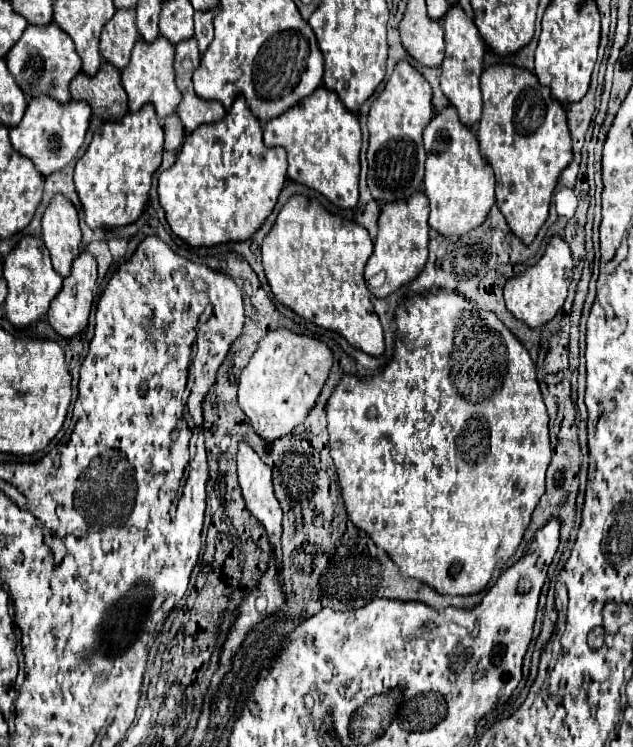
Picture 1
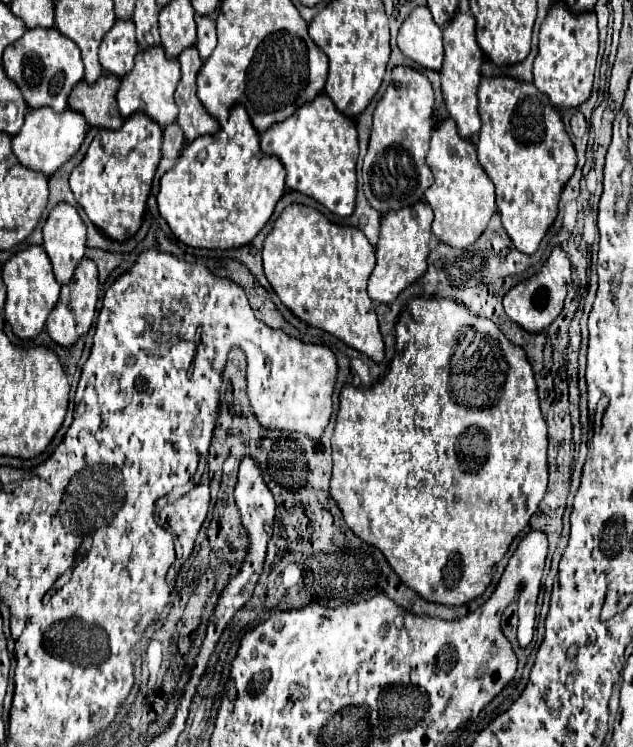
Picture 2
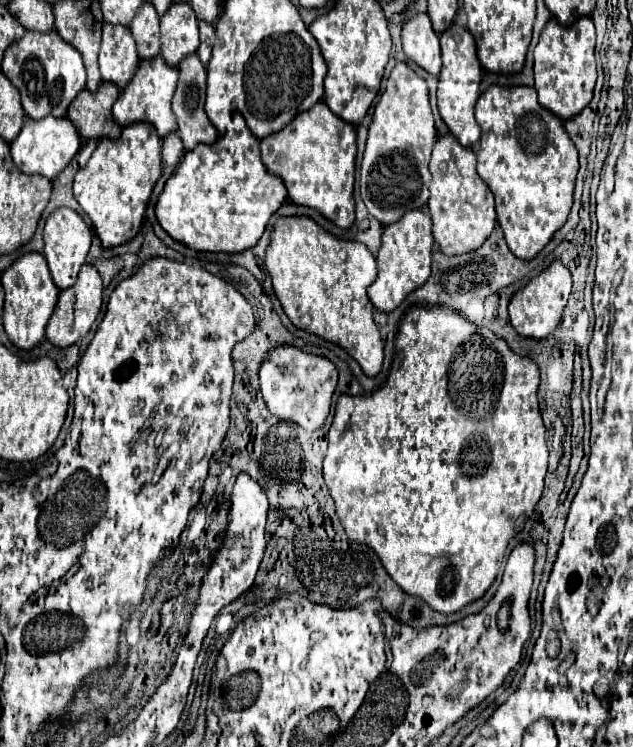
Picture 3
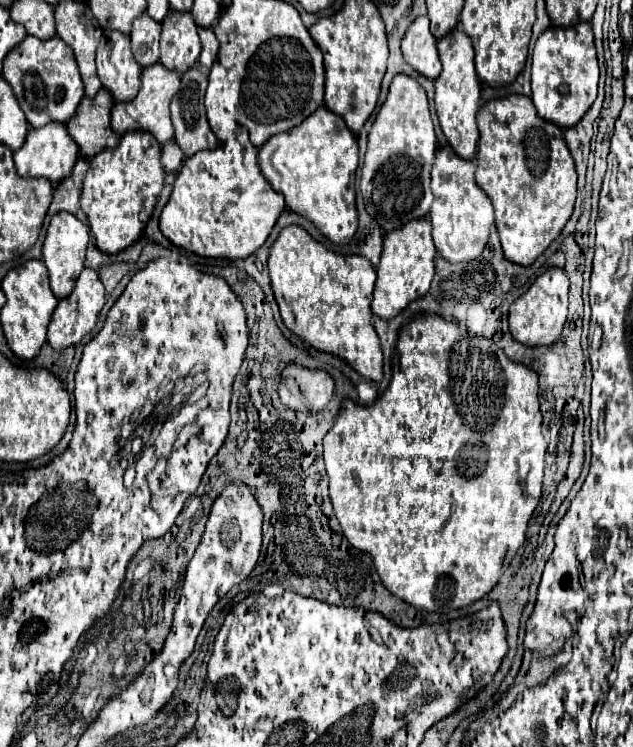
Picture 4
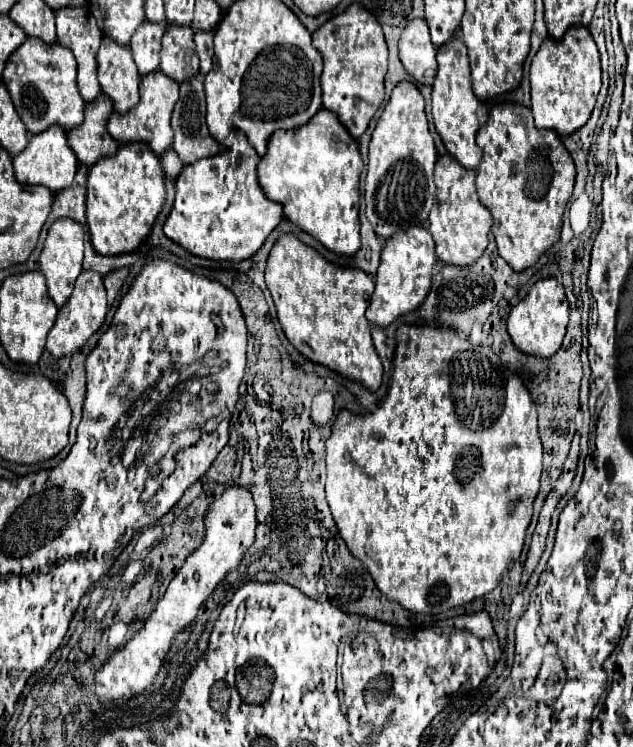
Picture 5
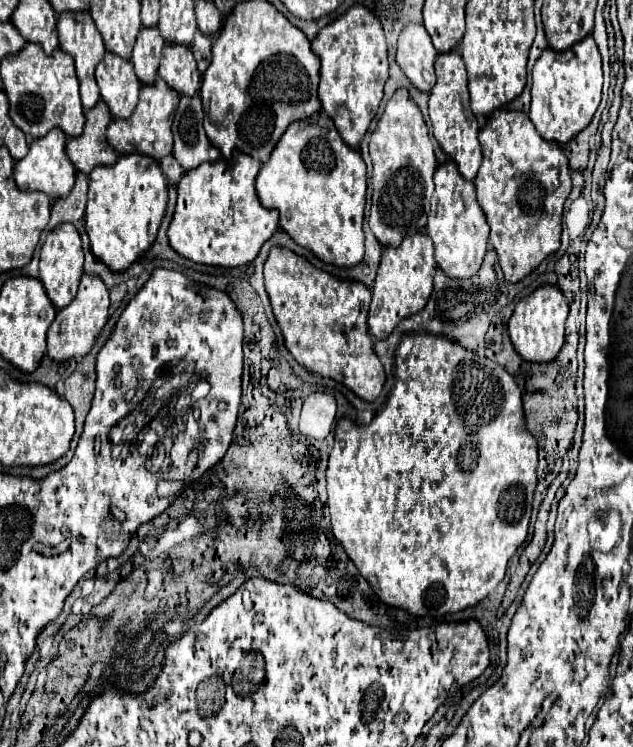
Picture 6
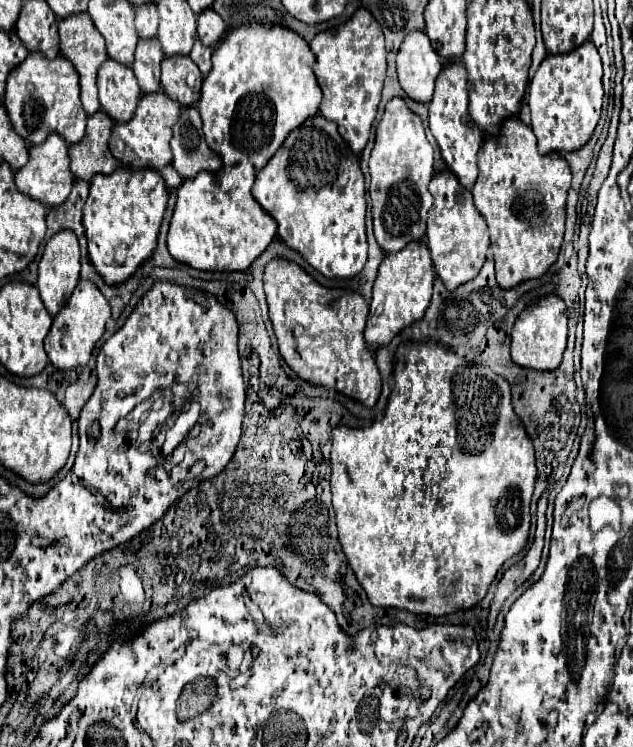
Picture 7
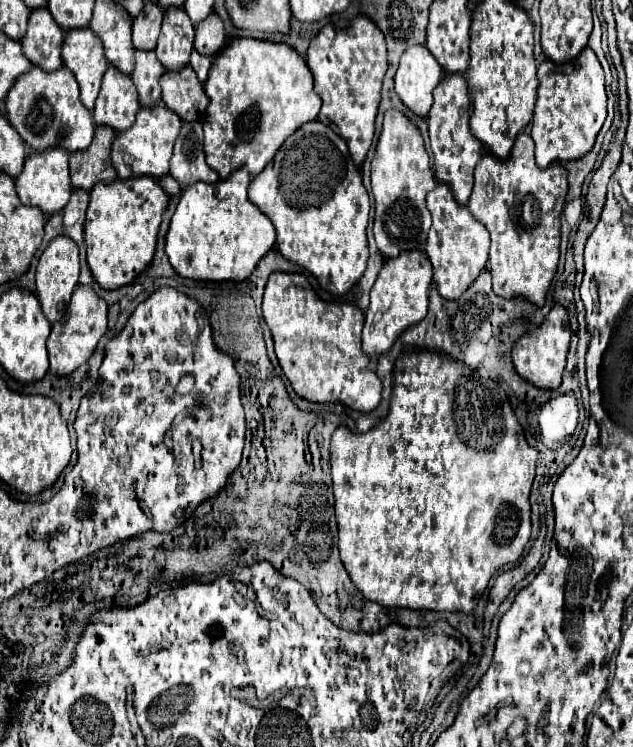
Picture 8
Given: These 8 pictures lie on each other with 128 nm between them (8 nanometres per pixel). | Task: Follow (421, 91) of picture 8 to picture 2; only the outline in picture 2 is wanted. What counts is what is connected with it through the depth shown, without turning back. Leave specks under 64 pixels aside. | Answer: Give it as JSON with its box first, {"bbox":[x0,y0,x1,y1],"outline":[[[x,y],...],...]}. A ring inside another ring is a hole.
{"bbox":[398,6,444,70],"outline":[[[418,6],[408,14],[398,32],[398,48],[422,68],[440,70],[444,58],[442,30],[432,22],[426,6]]]}

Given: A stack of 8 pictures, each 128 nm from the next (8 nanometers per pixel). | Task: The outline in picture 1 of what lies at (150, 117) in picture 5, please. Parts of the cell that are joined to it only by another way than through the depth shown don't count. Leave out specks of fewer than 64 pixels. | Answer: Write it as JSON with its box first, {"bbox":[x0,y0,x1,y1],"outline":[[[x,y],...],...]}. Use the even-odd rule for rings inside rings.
{"bbox":[122,36,180,118],"outline":[[[158,36],[154,42],[146,42],[144,38],[138,38],[132,50],[132,60],[130,64],[122,70],[122,86],[128,94],[128,106],[130,112],[140,110],[144,104],[154,104],[156,114],[164,118],[166,114],[176,112],[178,102],[180,102],[180,90],[176,88],[174,82],[174,44],[168,42],[166,38]]]}

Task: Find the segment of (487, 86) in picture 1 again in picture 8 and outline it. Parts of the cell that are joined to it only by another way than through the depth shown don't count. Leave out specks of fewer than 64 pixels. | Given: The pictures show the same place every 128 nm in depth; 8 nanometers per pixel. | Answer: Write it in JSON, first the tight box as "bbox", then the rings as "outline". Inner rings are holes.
{"bbox":[468,132,568,306],"outline":[[[520,132],[514,140],[508,158],[498,158],[494,154],[484,154],[474,170],[474,190],[468,202],[468,210],[488,228],[492,246],[490,246],[490,272],[494,292],[502,298],[524,296],[530,302],[542,306],[550,280],[556,274],[558,252],[560,252],[560,216],[564,208],[568,182],[566,170],[560,162],[552,162],[548,168],[538,168],[534,160],[534,142],[532,136]]]}

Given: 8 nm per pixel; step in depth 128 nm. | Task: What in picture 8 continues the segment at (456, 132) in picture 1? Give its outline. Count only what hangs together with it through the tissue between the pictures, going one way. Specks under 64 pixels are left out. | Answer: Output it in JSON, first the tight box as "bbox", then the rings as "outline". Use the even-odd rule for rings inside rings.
{"bbox":[426,184,490,298],"outline":[[[436,184],[434,190],[428,192],[428,208],[432,212],[432,228],[426,240],[426,254],[434,268],[434,284],[438,292],[448,298],[460,298],[462,292],[474,282],[474,278],[486,268],[490,236],[486,226],[472,216],[472,212],[458,204],[450,186]]]}

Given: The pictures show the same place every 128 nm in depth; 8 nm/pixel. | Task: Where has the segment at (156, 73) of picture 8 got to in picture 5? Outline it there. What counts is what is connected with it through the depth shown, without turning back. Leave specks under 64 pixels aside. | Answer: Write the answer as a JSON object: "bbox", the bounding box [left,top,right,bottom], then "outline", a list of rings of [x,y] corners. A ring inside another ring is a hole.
{"bbox":[130,20,164,76],"outline":[[[144,20],[130,40],[134,62],[142,76],[158,70],[158,66],[160,66],[158,52],[160,52],[162,34],[164,34],[164,24]]]}

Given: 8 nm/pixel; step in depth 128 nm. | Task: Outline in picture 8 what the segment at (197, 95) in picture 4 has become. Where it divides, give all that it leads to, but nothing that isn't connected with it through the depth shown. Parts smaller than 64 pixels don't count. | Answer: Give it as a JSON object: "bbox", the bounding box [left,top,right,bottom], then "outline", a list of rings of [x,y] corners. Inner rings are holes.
{"bbox":[170,122,220,186],"outline":[[[182,122],[182,130],[176,138],[174,152],[170,158],[170,174],[188,186],[194,182],[216,182],[220,176],[206,164],[204,134],[200,122]]]}

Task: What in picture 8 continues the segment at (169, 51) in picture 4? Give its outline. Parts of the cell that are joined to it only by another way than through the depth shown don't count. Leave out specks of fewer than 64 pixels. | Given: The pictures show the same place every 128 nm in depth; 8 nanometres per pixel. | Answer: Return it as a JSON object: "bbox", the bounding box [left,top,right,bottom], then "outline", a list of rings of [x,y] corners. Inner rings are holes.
{"bbox":[160,66,208,120],"outline":[[[190,66],[180,72],[166,72],[160,78],[162,102],[182,120],[200,120],[208,106],[204,86]]]}

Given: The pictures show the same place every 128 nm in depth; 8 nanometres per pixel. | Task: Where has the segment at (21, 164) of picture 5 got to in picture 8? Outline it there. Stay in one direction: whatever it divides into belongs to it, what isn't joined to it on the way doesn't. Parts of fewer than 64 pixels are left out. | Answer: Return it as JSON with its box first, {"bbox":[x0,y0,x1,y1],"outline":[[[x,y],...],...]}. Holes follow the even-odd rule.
{"bbox":[16,148,72,216],"outline":[[[46,148],[42,152],[32,152],[24,162],[22,174],[16,178],[16,192],[20,196],[20,202],[28,206],[38,206],[48,216],[62,210],[72,194],[68,156],[70,154],[64,148]]]}

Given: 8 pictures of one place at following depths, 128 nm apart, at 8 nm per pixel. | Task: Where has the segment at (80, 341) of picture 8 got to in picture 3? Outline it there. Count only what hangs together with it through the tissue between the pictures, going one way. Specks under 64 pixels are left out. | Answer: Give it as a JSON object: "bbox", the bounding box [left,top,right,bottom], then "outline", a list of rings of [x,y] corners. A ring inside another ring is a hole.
{"bbox":[46,264,104,348],"outline":[[[84,264],[80,268],[76,284],[60,292],[54,314],[52,314],[52,318],[50,318],[50,322],[46,326],[46,338],[58,348],[66,348],[66,346],[72,346],[74,342],[78,342],[82,336],[86,336],[90,332],[92,324],[96,322],[98,312],[100,312],[102,292],[104,292],[104,288],[102,288],[100,274],[96,272],[96,268],[92,264]]]}

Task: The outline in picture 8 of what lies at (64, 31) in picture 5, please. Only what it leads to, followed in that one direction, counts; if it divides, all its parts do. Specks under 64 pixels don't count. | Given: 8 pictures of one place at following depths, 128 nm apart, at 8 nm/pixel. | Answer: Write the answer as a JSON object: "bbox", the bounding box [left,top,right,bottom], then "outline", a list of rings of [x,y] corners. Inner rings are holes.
{"bbox":[62,28,108,112],"outline":[[[72,28],[66,32],[64,38],[62,60],[64,66],[68,66],[74,72],[80,84],[82,104],[88,112],[92,112],[102,76],[108,68],[102,40],[98,40],[98,36],[90,28]]]}

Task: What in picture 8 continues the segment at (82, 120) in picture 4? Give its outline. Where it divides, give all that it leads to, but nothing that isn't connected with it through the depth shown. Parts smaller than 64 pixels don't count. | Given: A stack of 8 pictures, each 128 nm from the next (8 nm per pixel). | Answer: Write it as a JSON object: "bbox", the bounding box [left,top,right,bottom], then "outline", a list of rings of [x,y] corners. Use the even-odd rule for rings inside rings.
{"bbox":[70,126,116,190],"outline":[[[96,126],[90,148],[70,154],[70,176],[74,188],[90,190],[98,182],[114,182],[116,170],[110,160],[110,146],[114,130],[110,126]]]}

